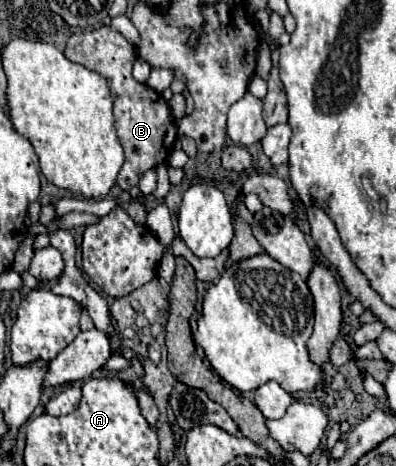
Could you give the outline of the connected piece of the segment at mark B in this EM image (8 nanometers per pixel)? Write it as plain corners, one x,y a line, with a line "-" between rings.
101,26
91,32
75,32
65,46
65,56
71,62
79,62
89,70
95,70
103,78
107,78
111,96
115,100
115,130
117,140
125,150
125,164
117,174
117,184
123,190
131,190
139,184
139,178
149,168
163,164
169,154
173,152
173,144
177,138
177,124
171,116
169,104
163,100
161,94
151,90
145,84
139,84
131,76
131,68
135,62
133,44
125,40
121,32
111,30
111,26

